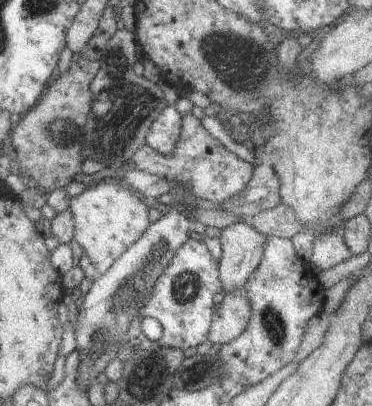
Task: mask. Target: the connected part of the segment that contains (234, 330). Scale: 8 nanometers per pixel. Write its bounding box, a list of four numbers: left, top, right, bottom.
[208,294,252,345]

